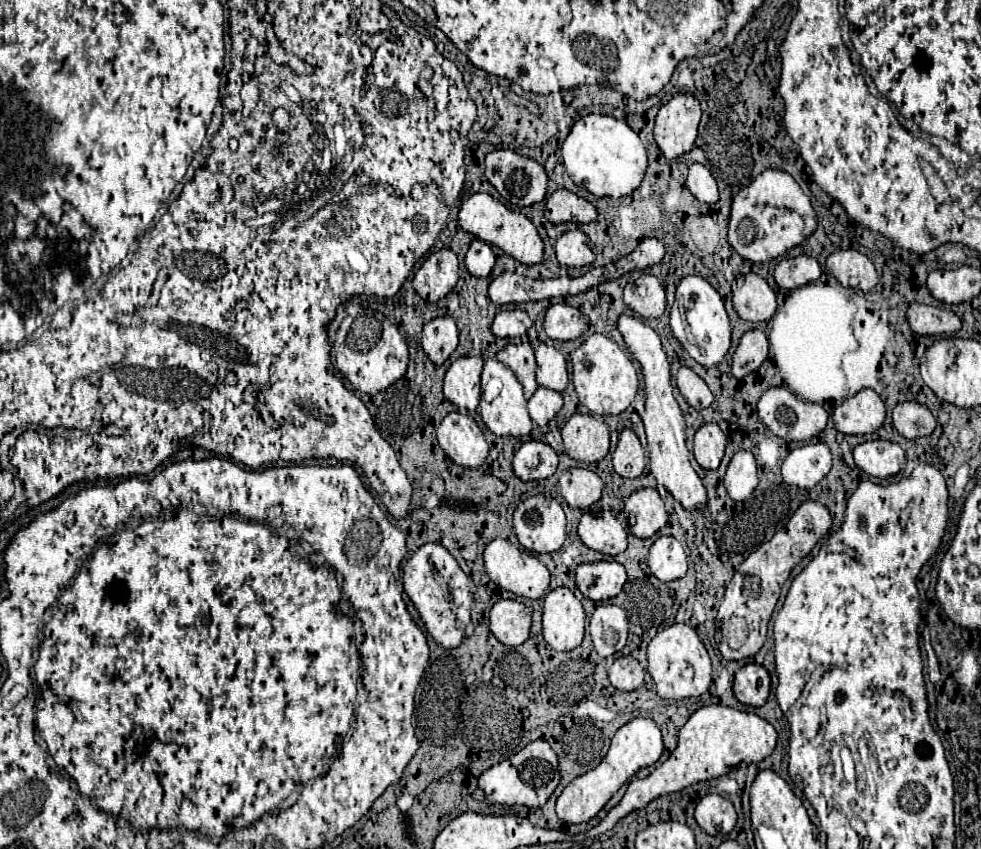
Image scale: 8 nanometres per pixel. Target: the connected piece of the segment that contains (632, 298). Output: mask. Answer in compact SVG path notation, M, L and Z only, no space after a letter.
M644 274L634 282L628 282L624 288L624 302L642 318L660 318L666 310L664 286L656 276Z

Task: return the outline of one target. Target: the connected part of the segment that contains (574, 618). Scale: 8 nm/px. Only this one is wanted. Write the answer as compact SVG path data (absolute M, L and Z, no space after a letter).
M568 588L552 590L544 600L542 632L544 640L558 652L574 650L582 644L586 614L580 600Z

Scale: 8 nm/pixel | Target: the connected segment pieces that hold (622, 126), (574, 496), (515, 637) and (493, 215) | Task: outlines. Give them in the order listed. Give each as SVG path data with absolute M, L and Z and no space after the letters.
M596 114L584 116L572 126L568 138L562 144L562 158L572 182L598 198L620 198L632 194L640 186L648 164L642 140L624 120Z
M570 468L560 476L560 494L570 508L588 508L600 498L602 480L586 468Z
M498 600L490 610L490 632L506 646L520 646L530 634L532 608L518 600Z
M472 194L468 200L464 200L460 206L458 222L464 232L474 234L476 238L480 238L486 244L502 248L506 254L510 254L512 258L516 258L522 264L542 262L544 244L542 244L534 224L524 214L508 210L504 204L494 200L490 194Z

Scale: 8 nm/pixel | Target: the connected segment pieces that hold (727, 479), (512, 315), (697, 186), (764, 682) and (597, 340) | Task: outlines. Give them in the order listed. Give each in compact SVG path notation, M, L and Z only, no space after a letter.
M746 450L736 452L730 460L730 466L724 476L724 486L726 486L728 496L734 502L742 502L742 500L750 498L756 484L758 484L758 472L756 472L754 456Z
M502 310L492 322L492 334L498 338L522 336L533 325L526 312L522 310Z
M692 164L688 170L686 184L698 202L704 202L704 204L716 204L718 202L718 186L716 186L716 180L712 178L712 174L706 166Z
M746 664L734 678L736 700L746 706L762 706L770 694L770 676L760 664Z
M592 334L572 354L572 382L580 402L598 416L622 414L638 392L638 374L630 356L620 350L620 346L612 338L604 334Z

